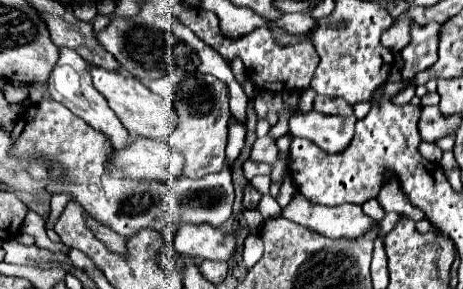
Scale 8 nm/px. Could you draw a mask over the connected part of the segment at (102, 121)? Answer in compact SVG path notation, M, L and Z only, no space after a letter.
M59 49L59 61L49 77L49 85L47 85L47 91L49 95L63 103L67 109L71 109L77 117L81 117L85 123L89 123L93 129L99 129L103 131L115 149L125 149L125 145L131 143L131 135L127 133L127 129L121 125L121 121L117 119L117 115L109 109L105 97L93 87L93 81L91 81L91 73L89 73L89 63L83 61L75 51L69 51L69 49Z

